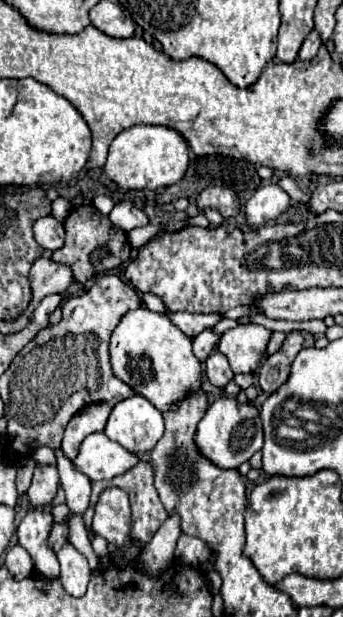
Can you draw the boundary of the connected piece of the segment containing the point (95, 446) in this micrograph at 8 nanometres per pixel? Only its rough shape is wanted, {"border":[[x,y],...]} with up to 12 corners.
{"border":[[95,432],[81,442],[73,464],[89,480],[131,470],[135,452]]}

